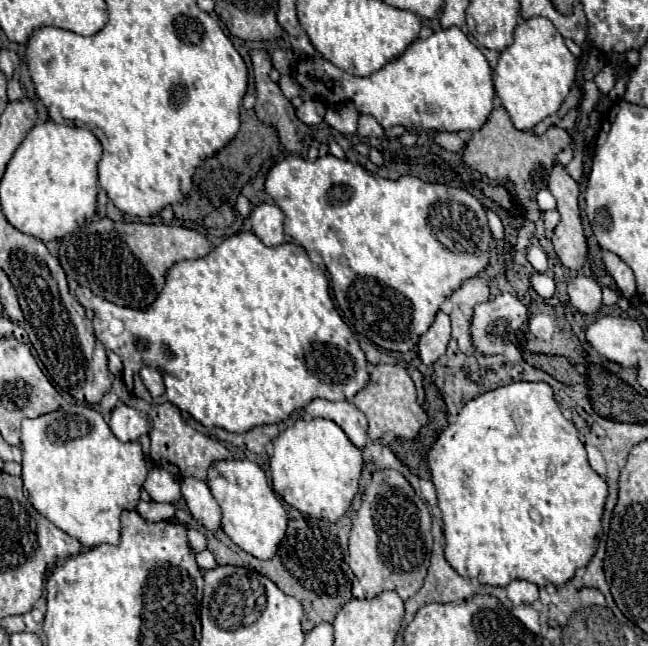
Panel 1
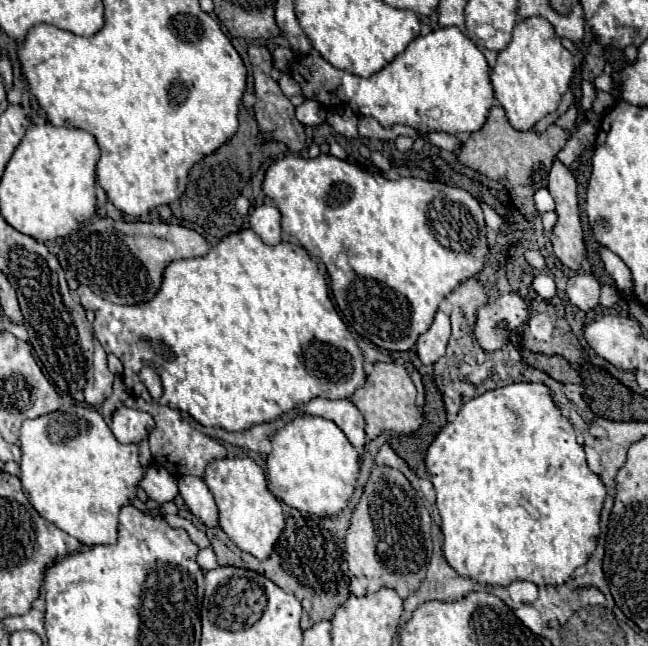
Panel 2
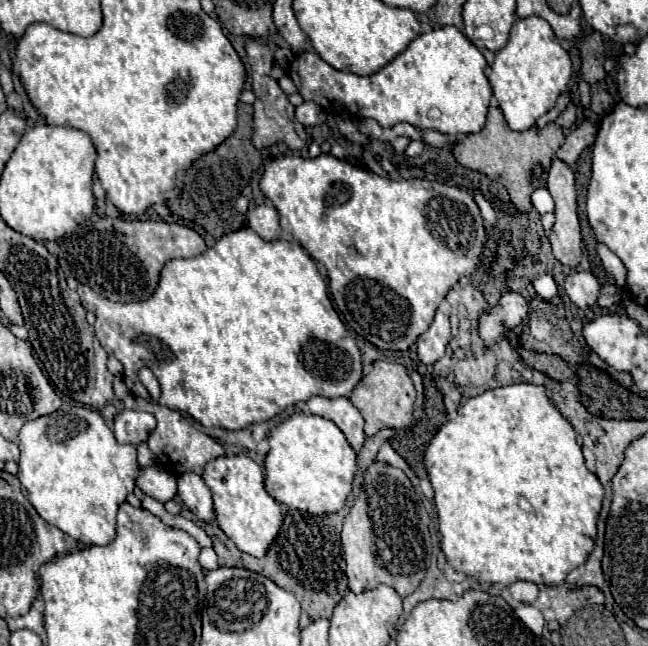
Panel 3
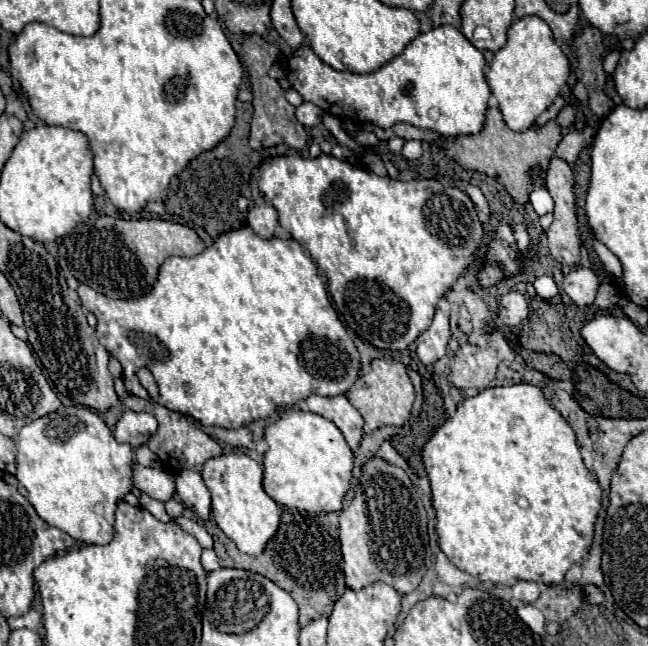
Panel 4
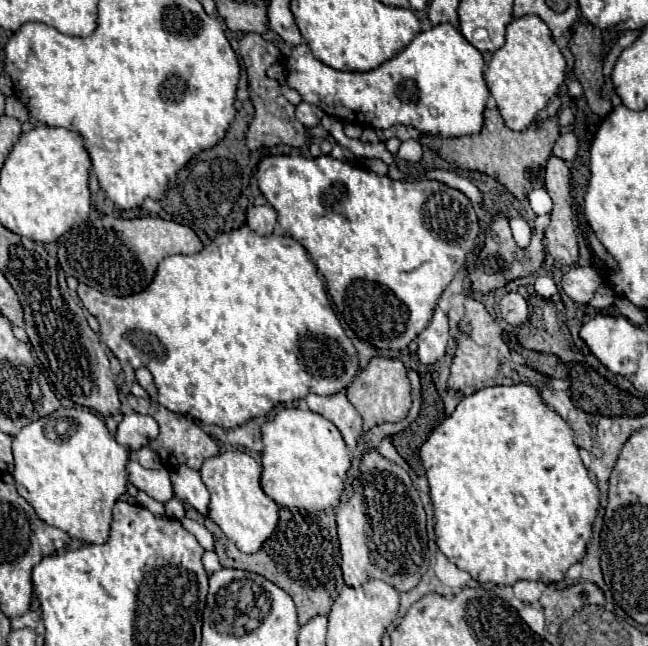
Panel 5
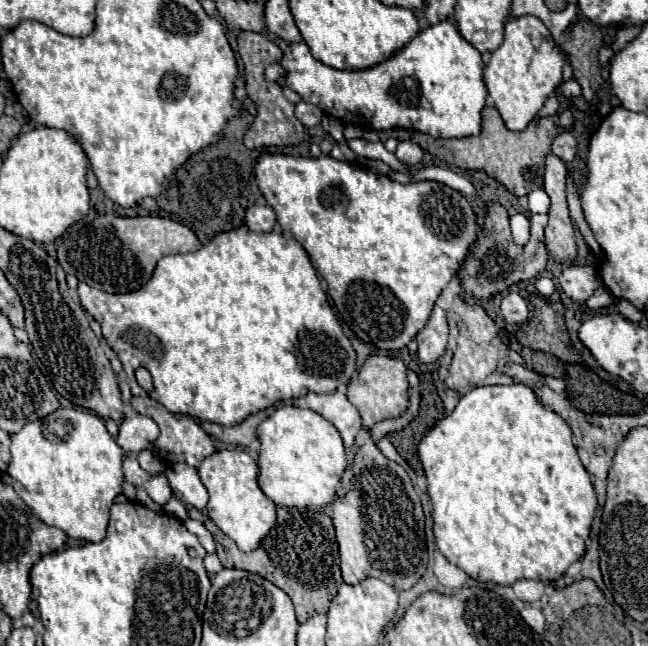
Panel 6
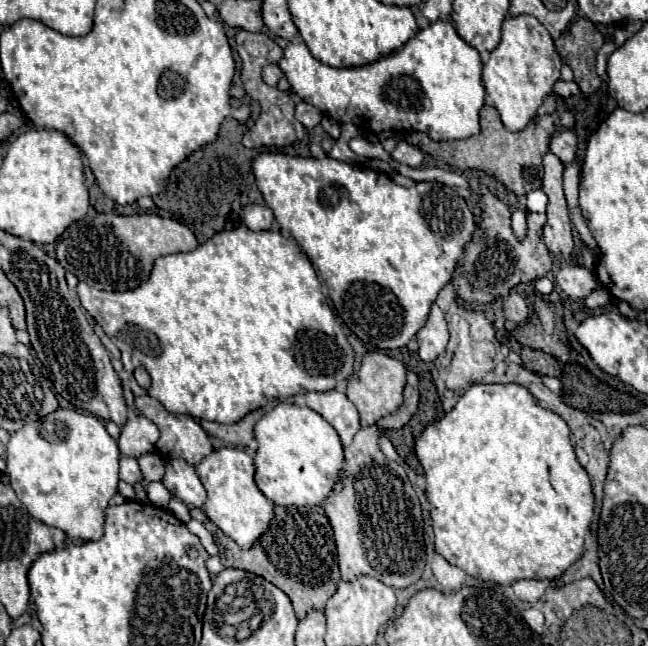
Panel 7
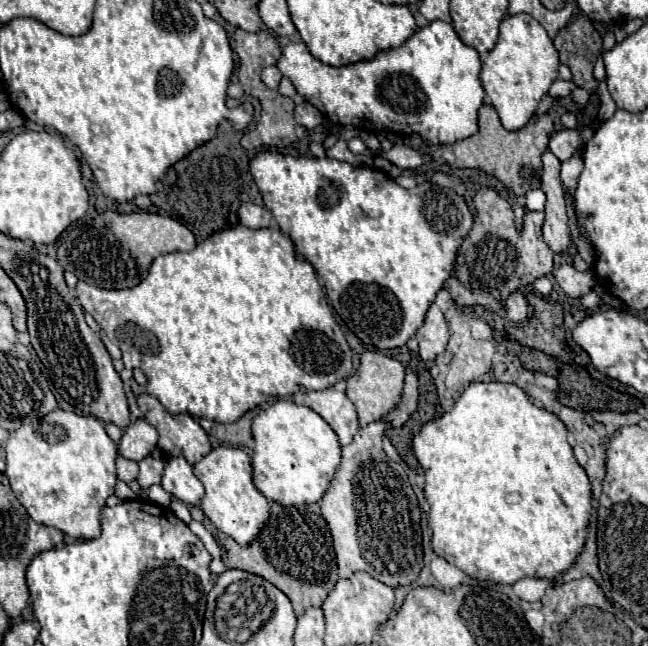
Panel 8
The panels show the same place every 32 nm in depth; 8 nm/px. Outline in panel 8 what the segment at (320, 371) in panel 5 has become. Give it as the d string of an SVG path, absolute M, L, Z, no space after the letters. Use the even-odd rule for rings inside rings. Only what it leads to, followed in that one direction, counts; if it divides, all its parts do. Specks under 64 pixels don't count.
M236 226L236 228L228 228L224 232L214 232L212 236L202 240L190 252L170 252L170 254L158 256L150 264L148 276L134 288L104 290L104 288L90 286L86 282L78 282L76 292L78 292L78 300L80 300L82 308L86 310L86 314L90 314L102 326L106 336L122 350L124 366L126 368L140 368L146 374L148 384L142 386L142 394L156 396L160 400L160 404L172 414L184 412L194 418L208 418L208 420L216 420L216 422L236 422L244 412L264 404L270 398L290 396L290 394L308 392L308 390L324 390L330 384L338 382L340 378L346 378L352 368L350 346L348 346L340 326L334 320L334 314L328 306L326 294L322 292L322 288L318 284L314 268L306 260L298 260L294 254L292 240L274 228L252 230L252 228Z

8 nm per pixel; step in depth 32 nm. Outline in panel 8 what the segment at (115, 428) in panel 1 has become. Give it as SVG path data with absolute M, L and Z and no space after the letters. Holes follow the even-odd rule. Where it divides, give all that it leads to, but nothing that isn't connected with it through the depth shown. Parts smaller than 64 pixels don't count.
M132 420L120 440L120 454L128 460L140 462L156 448L158 434L146 420Z

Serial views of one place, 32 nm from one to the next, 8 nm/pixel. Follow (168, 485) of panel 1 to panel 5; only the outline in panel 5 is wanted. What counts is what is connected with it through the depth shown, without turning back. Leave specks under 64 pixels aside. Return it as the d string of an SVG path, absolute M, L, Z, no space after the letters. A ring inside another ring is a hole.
M130 456L126 464L126 472L128 472L128 482L132 482L138 490L144 490L148 496L152 496L158 502L166 504L174 496L166 468L146 470L138 464L136 456Z

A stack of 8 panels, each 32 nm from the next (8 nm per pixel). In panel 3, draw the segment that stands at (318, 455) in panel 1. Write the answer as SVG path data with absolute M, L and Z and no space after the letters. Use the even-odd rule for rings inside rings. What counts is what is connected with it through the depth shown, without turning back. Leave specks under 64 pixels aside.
M294 412L288 418L284 418L280 424L270 428L268 444L270 444L270 452L266 454L266 460L264 460L264 468L266 468L264 486L266 486L266 492L276 502L286 504L288 508L296 508L300 512L310 512L310 514L332 514L344 506L346 496L352 490L352 480L356 472L356 452L350 448L344 434L334 422L316 414Z

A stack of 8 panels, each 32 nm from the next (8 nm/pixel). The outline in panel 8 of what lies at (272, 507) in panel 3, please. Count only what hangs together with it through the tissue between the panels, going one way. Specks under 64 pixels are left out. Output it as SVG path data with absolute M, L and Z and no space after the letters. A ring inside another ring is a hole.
M218 446L194 464L194 474L206 488L200 508L208 516L208 520L242 546L254 540L270 516L270 504L268 498L262 496L252 484L250 456L242 448Z

